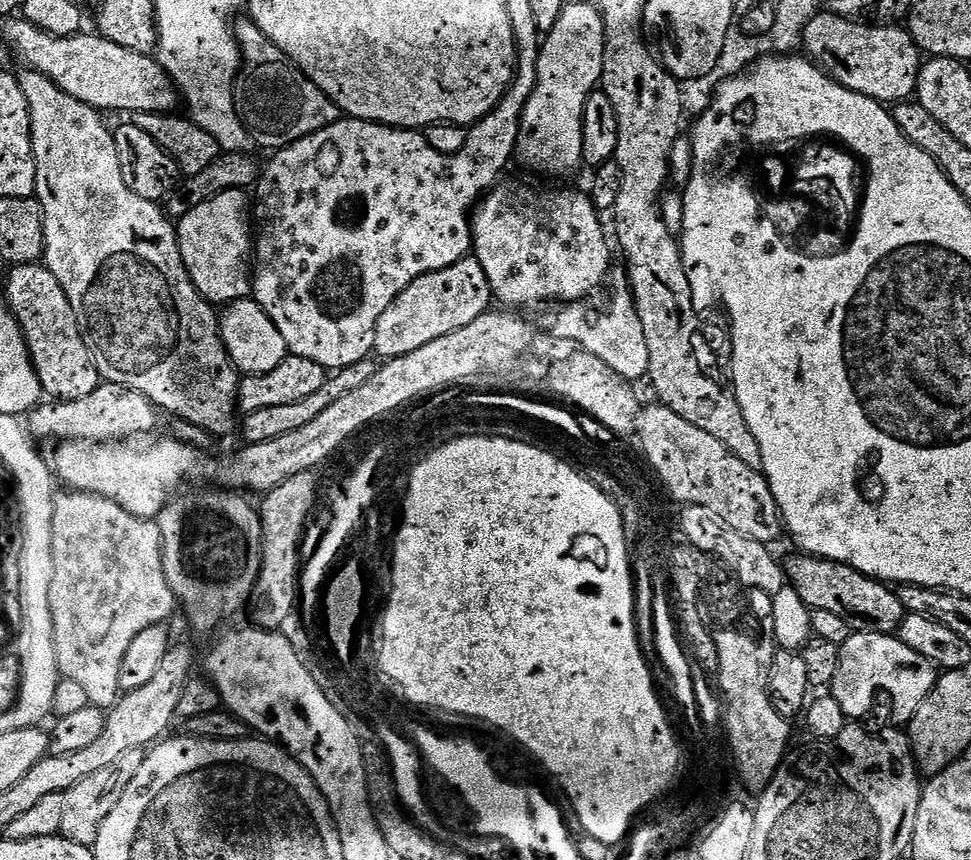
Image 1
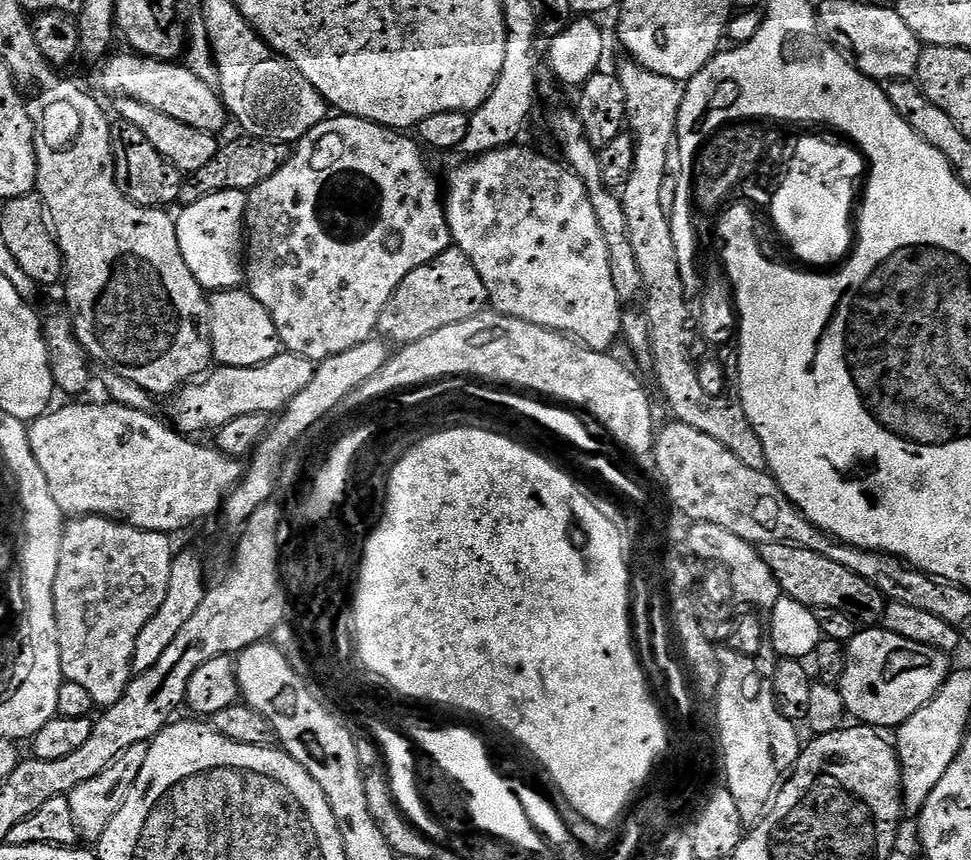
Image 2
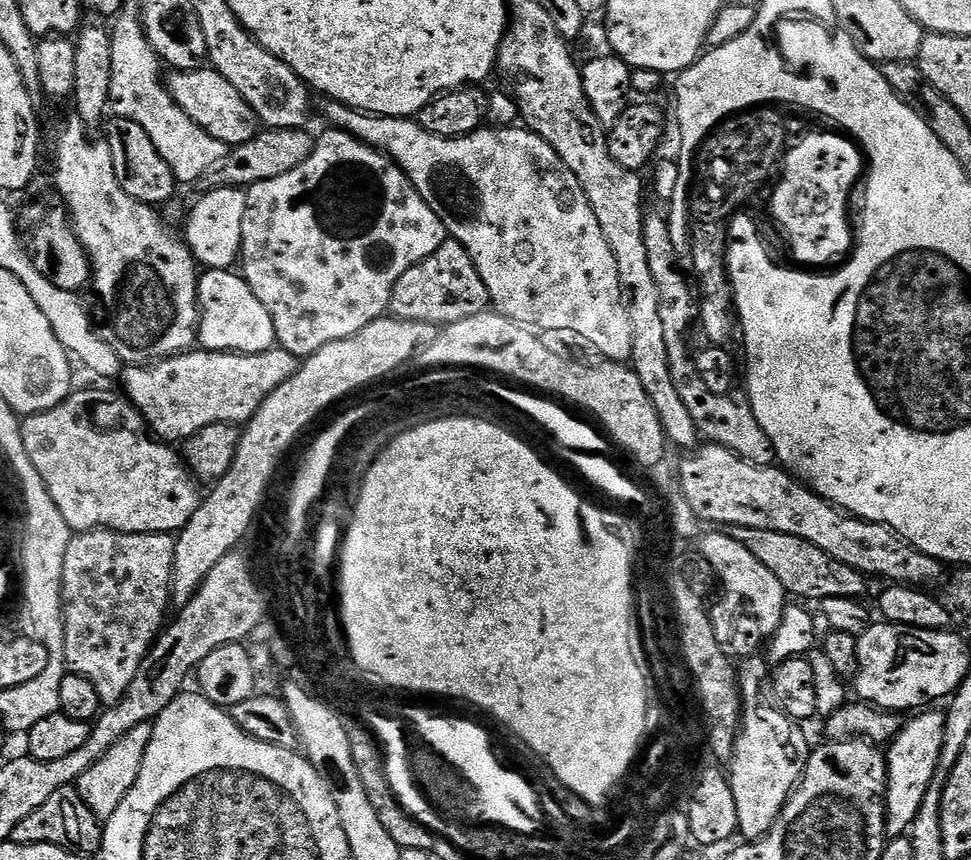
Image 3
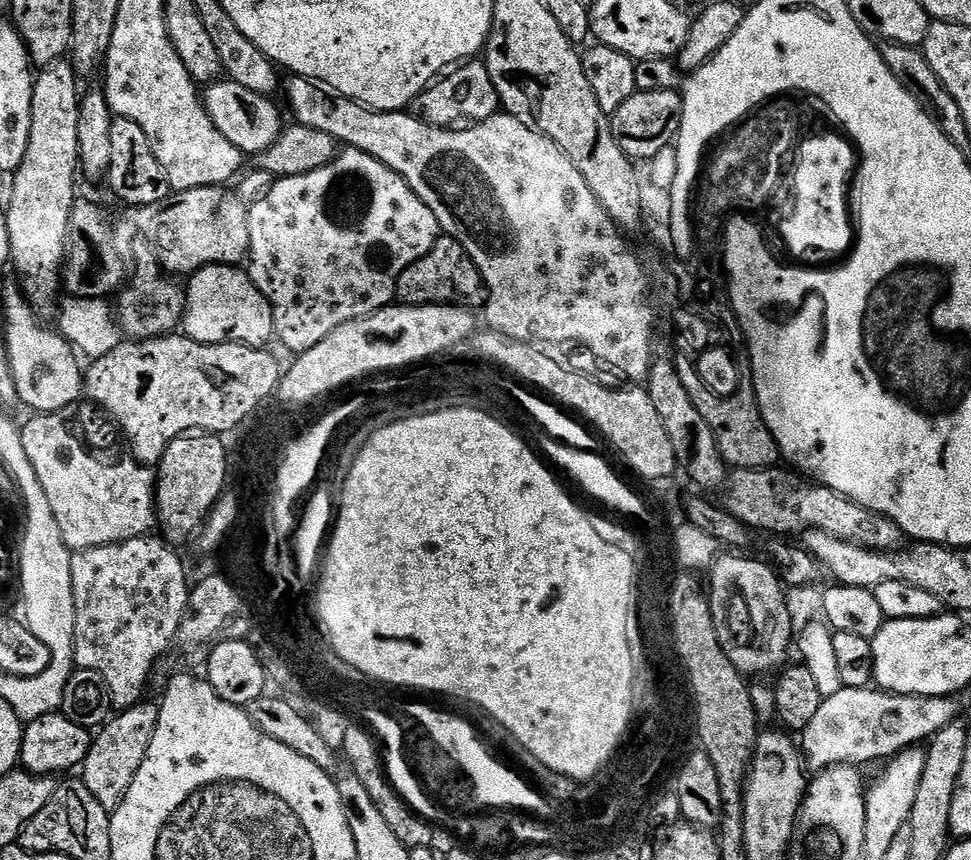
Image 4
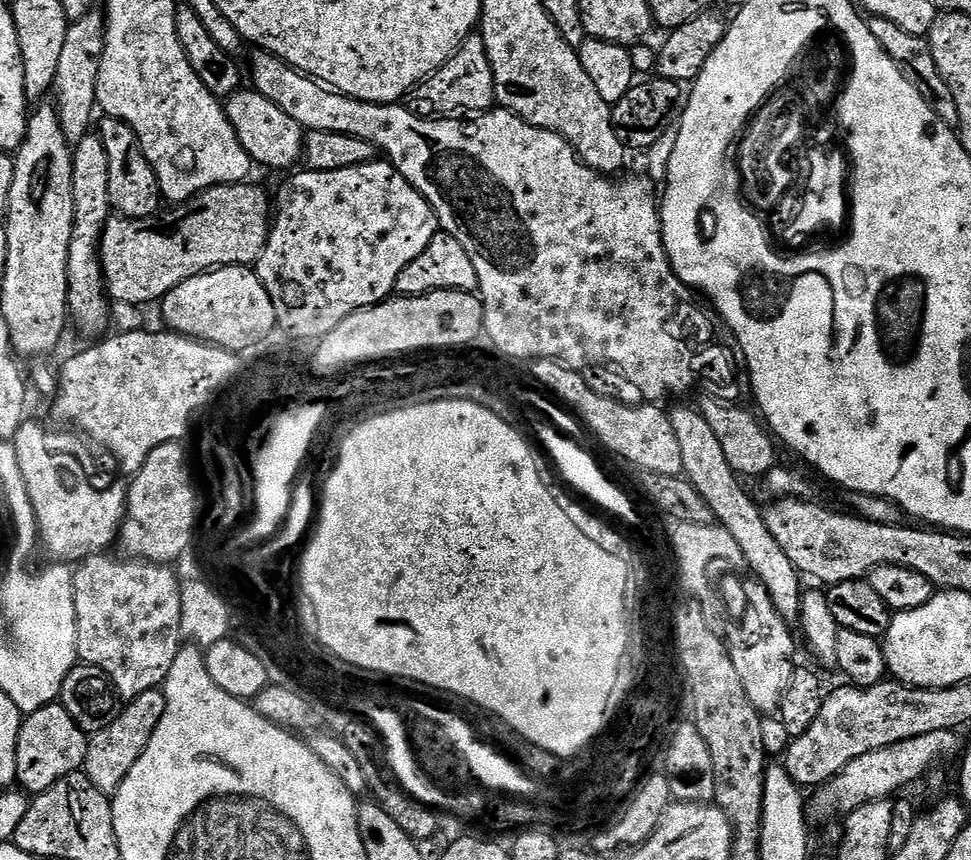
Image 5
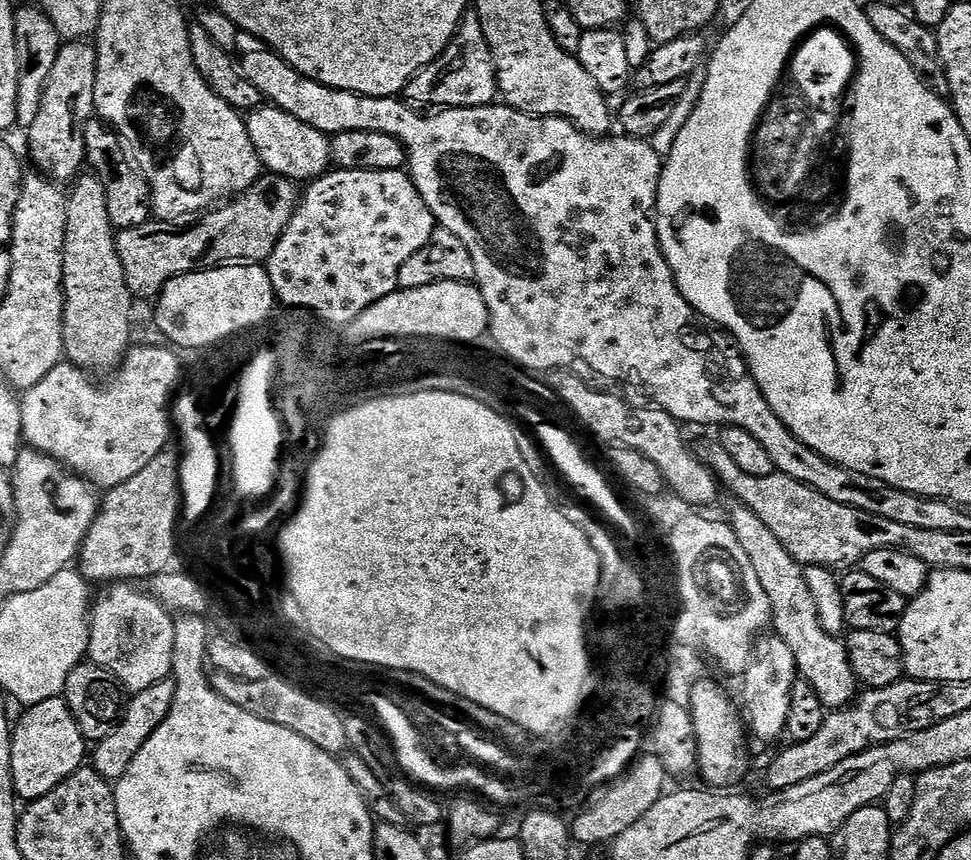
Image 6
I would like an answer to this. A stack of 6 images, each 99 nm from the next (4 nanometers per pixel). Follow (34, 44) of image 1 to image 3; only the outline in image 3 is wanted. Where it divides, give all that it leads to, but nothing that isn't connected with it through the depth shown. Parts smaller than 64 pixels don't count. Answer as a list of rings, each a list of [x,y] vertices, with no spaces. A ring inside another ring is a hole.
[[[205,66],[196,72],[176,72],[167,77],[166,83],[174,102],[178,102],[178,106],[182,106],[182,110],[186,110],[186,114],[190,114],[190,118],[206,130],[206,134],[218,138],[223,144],[235,146],[250,142],[250,138],[261,131],[261,122],[254,110],[250,110],[246,98],[242,98],[242,94],[238,94],[238,90],[234,90],[234,86],[230,86],[230,82],[226,82],[215,68]]]

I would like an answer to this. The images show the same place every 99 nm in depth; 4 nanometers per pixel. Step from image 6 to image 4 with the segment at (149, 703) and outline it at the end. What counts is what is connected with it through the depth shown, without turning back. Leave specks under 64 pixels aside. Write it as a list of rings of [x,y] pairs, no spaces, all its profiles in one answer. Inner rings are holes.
[[[141,702],[125,712],[116,712],[93,735],[92,745],[82,765],[82,782],[94,798],[109,810],[115,810],[122,802],[126,790],[130,790],[130,782],[134,782],[134,774],[138,774],[138,766],[146,758],[146,750],[150,750],[150,742],[154,738],[154,730],[158,726],[159,703]]]

